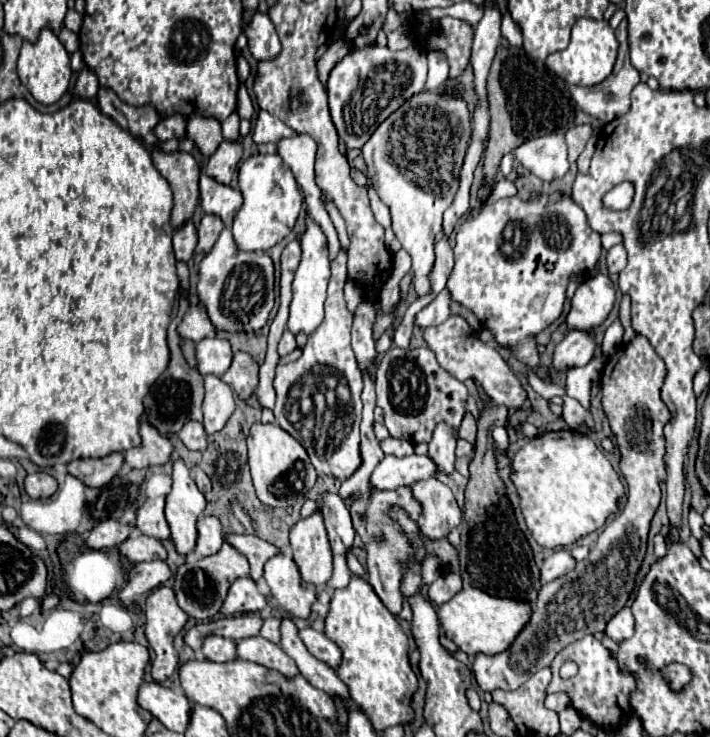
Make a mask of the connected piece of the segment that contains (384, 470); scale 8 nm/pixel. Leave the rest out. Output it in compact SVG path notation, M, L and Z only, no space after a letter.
M386 455L372 471L370 485L380 491L392 491L402 485L410 485L420 479L428 479L436 473L436 465L428 455L394 457Z

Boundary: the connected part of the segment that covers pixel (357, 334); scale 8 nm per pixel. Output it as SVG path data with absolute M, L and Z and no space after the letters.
M360 303L356 309L354 317L354 327L352 327L352 349L356 353L356 361L362 371L368 371L368 361L372 361L372 381L376 381L376 341L372 339L372 323L374 323L374 309L372 303Z

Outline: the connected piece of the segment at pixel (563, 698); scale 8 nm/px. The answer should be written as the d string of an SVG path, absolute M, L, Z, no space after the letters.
M552 693L546 697L546 707L552 709L552 711L562 711L566 707L570 707L570 697L568 693Z

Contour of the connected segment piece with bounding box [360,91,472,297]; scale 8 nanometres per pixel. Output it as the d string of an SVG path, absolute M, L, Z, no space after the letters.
M422 91L392 113L360 149L378 197L392 211L392 229L402 249L412 257L418 297L432 293L428 275L434 265L434 241L442 233L442 213L458 191L470 131L470 115L462 99Z

